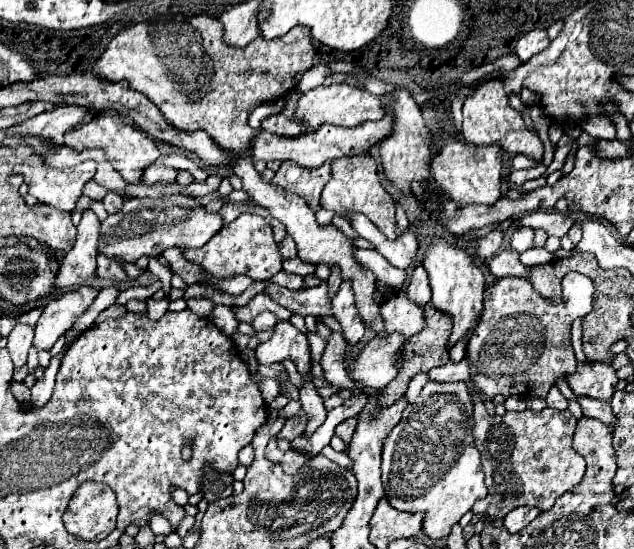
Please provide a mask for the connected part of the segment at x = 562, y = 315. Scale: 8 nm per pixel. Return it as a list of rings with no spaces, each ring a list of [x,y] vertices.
[[[570,272],[562,280],[562,300],[558,304],[552,304],[546,298],[540,298],[536,290],[532,290],[532,284],[526,278],[500,278],[492,286],[492,296],[484,304],[484,318],[480,320],[480,326],[472,332],[468,346],[466,346],[466,358],[470,360],[470,374],[472,374],[472,388],[478,394],[484,394],[488,398],[494,398],[496,394],[502,394],[504,398],[510,396],[538,396],[546,398],[548,390],[556,386],[560,378],[566,378],[568,374],[574,374],[578,370],[574,350],[570,344],[570,328],[576,318],[586,316],[592,310],[592,282],[588,276]]]

